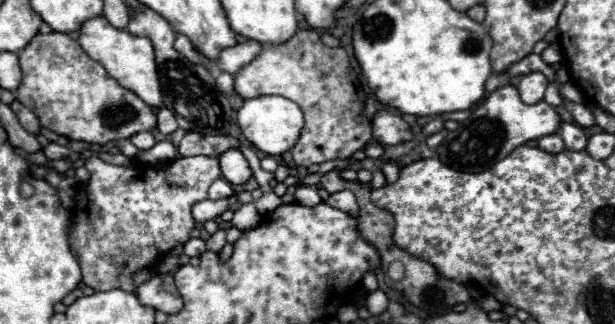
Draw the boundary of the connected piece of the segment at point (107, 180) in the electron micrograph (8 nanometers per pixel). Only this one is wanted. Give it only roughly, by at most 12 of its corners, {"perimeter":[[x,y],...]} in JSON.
{"perimeter":[[87,158],[73,242],[83,282],[133,292],[195,226],[219,158]]}

